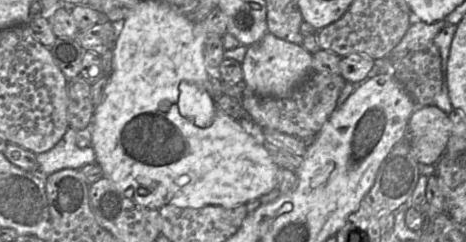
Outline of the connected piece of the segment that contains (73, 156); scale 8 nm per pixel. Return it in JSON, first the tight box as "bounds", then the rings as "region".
{"bounds":[37,128,96,177],"region":[[[69,128],[63,138],[49,151],[37,154],[38,172],[47,177],[63,170],[79,170],[83,166],[96,163],[95,151],[91,146],[79,148],[76,145],[77,130]]]}

